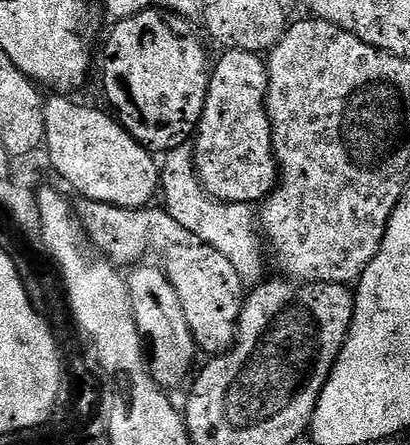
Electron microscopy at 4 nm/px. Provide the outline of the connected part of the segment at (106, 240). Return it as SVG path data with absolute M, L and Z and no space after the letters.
M86 202L83 207L83 210L82 207L80 210L80 217L85 237L89 241L91 238L94 241L93 249L103 258L110 259L115 266L129 267L139 260L145 259L142 257L149 250L154 254L163 254L166 257L166 262L164 261L166 275L170 277L180 296L180 308L184 308L188 328L194 337L194 345L201 353L203 350L206 356L217 356L234 345L234 337L238 335L238 317L244 301L244 287L236 268L232 268L232 264L228 264L227 258L220 256L220 252L216 252L216 248L204 244L204 240L200 240L200 236L196 236L192 232L188 232L188 228L176 224L176 220L172 220L172 216L164 208L125 210L103 202Z

